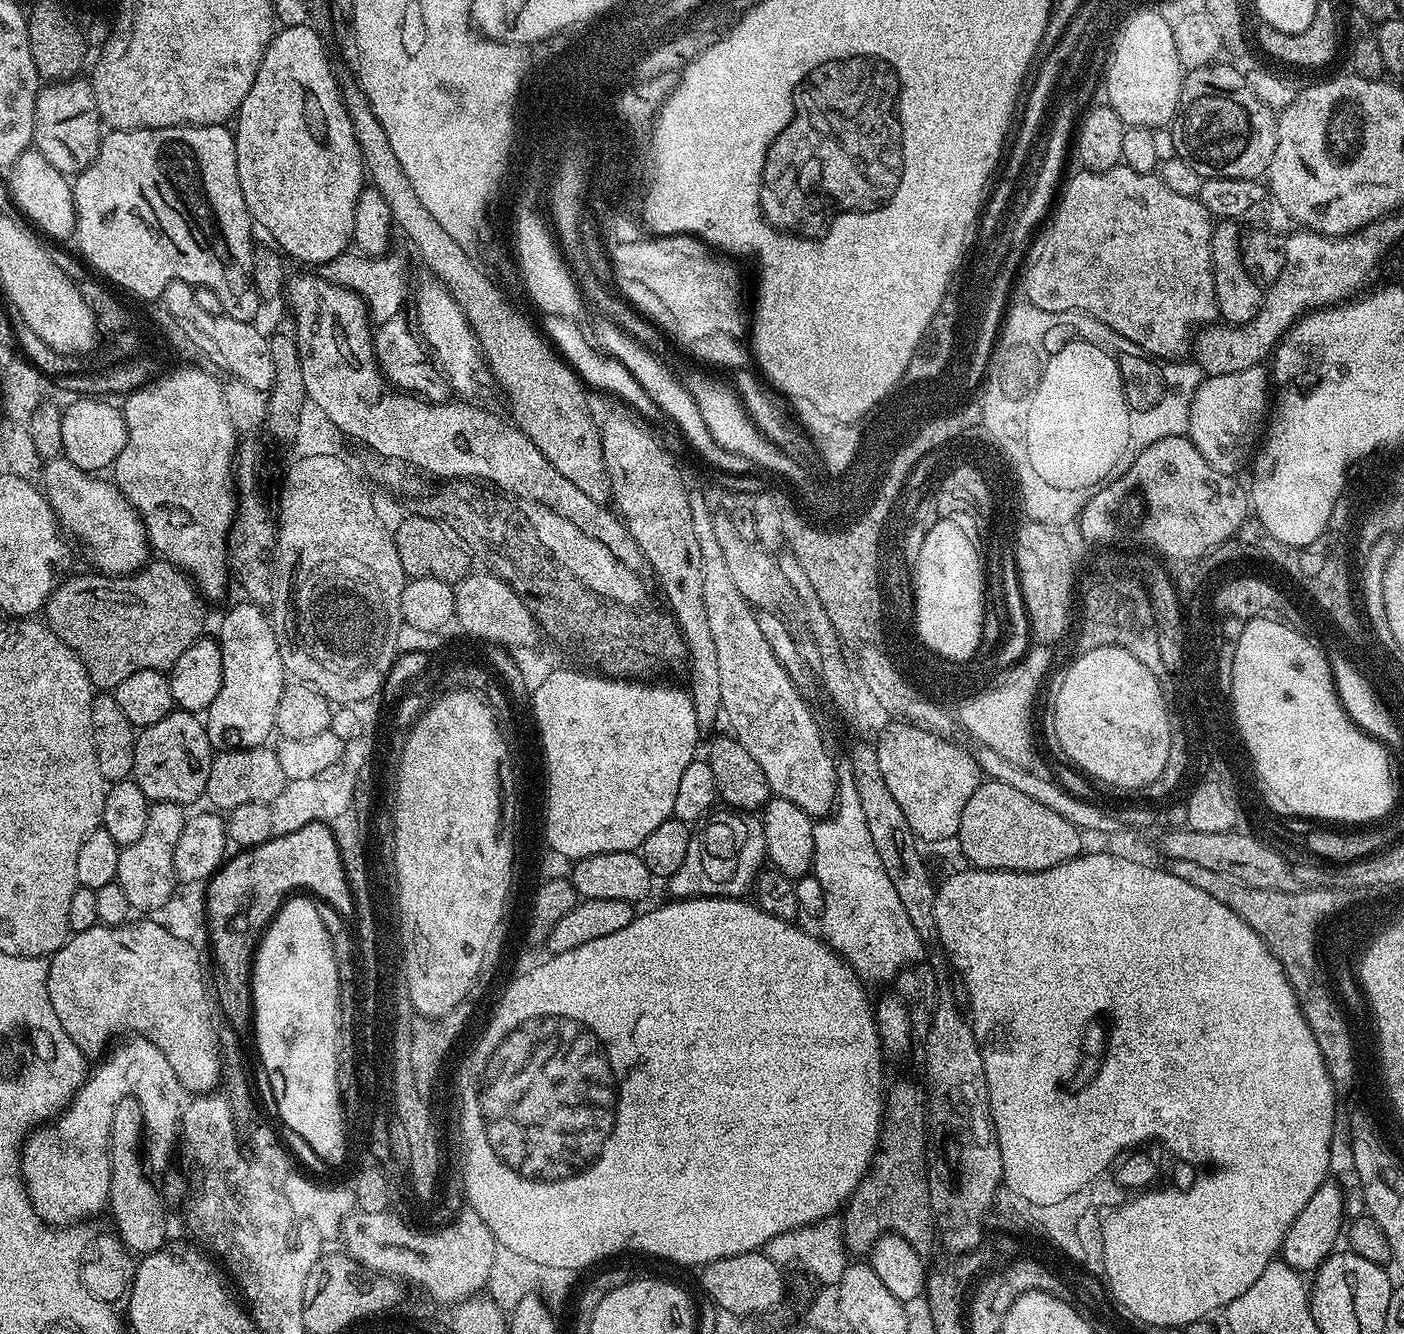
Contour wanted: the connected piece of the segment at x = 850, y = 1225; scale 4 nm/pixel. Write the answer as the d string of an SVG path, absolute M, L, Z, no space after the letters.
M904 1080L887 1089L884 1104L884 1126L880 1130L880 1145L876 1147L876 1157L868 1168L868 1173L856 1187L856 1193L848 1199L842 1212L844 1229L844 1246L853 1257L864 1258L871 1253L878 1238L885 1234L895 1234L906 1238L914 1250L928 1254L938 1244L937 1220L933 1215L928 1178L928 1105L926 1088L923 1083L915 1084L912 1080Z

